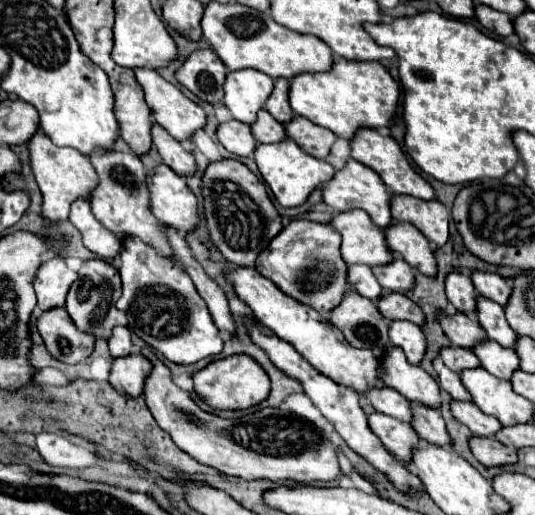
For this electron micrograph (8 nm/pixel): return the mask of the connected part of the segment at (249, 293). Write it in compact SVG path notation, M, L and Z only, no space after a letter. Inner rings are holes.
M230 265L224 271L224 279L228 281L228 285L234 287L238 299L242 299L252 309L254 317L262 325L272 329L280 339L286 339L288 343L292 343L306 357L306 361L310 361L318 371L326 373L332 381L348 385L358 393L380 385L378 375L376 375L378 359L374 357L374 353L370 349L352 347L342 337L342 331L334 329L334 325L330 325L326 315L320 315L312 307L308 307L304 303L298 303L296 299L284 295L270 279L262 277L252 267L234 267L234 265Z

